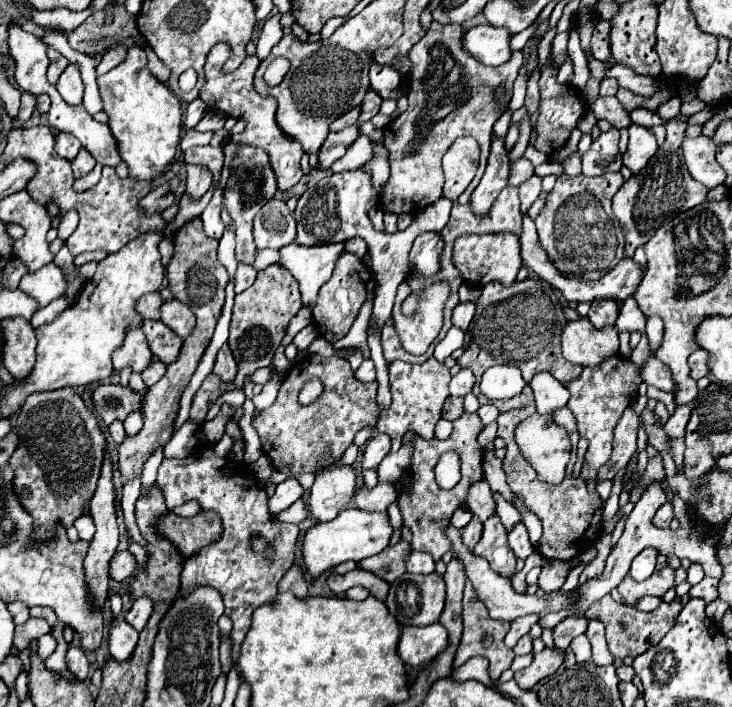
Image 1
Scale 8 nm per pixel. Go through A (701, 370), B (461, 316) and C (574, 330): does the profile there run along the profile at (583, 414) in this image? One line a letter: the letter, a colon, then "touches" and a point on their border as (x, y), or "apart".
A: apart
B: apart
C: touches (602, 363)

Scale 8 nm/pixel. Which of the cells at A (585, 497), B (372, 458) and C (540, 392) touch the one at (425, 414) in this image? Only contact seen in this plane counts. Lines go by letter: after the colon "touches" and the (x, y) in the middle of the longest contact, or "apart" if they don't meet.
A: apart
B: touches (389, 437)
C: apart

